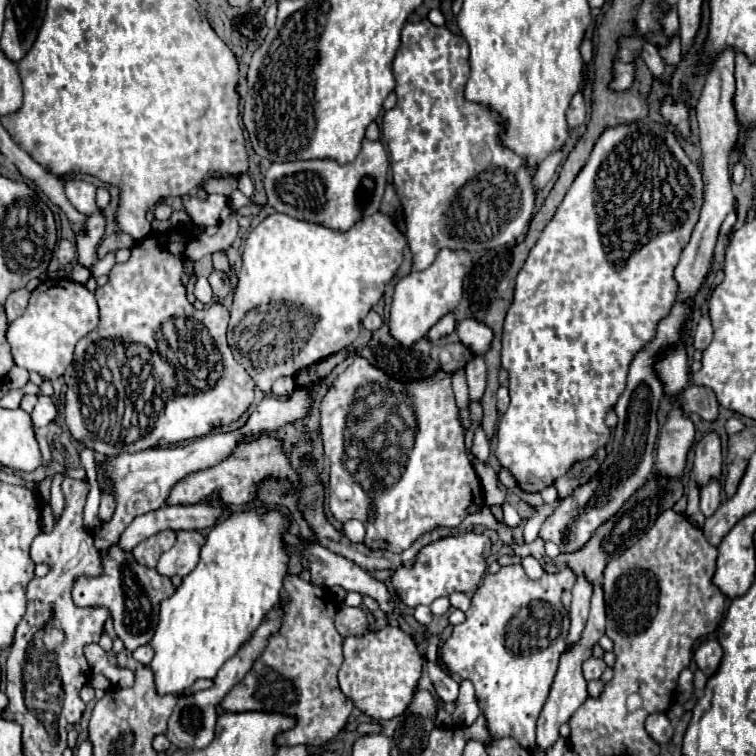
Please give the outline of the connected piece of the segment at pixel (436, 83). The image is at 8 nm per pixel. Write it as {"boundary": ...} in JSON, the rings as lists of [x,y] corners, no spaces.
{"boundary":[[[421,20],[417,24],[409,22],[405,24],[403,32],[401,32],[401,48],[393,60],[393,74],[397,80],[395,86],[395,94],[397,94],[397,106],[393,110],[387,110],[383,114],[383,138],[387,140],[389,146],[389,154],[391,154],[391,166],[393,166],[393,184],[397,188],[397,194],[401,198],[401,206],[405,212],[405,222],[407,222],[407,244],[413,252],[413,264],[415,270],[425,270],[427,266],[431,266],[431,262],[435,260],[435,254],[439,252],[439,248],[447,246],[451,250],[469,250],[469,252],[479,252],[479,250],[489,250],[489,248],[497,248],[509,242],[515,242],[529,226],[531,216],[533,216],[533,206],[535,206],[535,186],[533,186],[533,178],[537,168],[533,168],[533,172],[529,172],[529,168],[525,168],[525,160],[521,160],[521,156],[517,156],[513,150],[505,148],[501,144],[501,128],[505,128],[505,124],[501,124],[501,116],[497,116],[497,112],[493,112],[491,108],[485,108],[483,104],[477,102],[469,102],[463,96],[463,88],[465,88],[465,62],[469,58],[469,50],[465,46],[465,38],[457,36],[453,32],[449,32],[447,28],[439,28],[433,26],[429,20]]]}

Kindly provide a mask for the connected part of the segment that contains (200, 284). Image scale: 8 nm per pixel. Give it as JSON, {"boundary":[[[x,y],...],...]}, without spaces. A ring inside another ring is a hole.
{"boundary":[[[205,276],[197,278],[197,284],[195,284],[195,298],[201,300],[203,304],[211,304],[213,302],[213,292],[211,292],[211,286],[207,282]]]}

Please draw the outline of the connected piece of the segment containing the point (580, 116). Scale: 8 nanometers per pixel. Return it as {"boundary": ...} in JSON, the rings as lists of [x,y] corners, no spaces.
{"boundary":[[[577,92],[571,100],[571,106],[567,110],[567,124],[569,128],[577,128],[585,122],[585,114],[587,114],[587,108],[585,108],[585,100],[583,100],[583,94]]]}

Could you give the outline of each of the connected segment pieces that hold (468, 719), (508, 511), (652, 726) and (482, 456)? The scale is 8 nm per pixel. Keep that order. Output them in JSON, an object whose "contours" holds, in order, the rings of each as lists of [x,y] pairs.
{"contours":[[[[469,680],[460,683],[459,700],[456,701],[452,712],[454,726],[470,726],[481,714],[471,683]]],[[[503,502],[503,520],[505,520],[505,524],[509,524],[511,528],[521,526],[521,516],[519,516],[517,510],[515,510],[513,506],[509,506],[507,502]]],[[[655,712],[653,716],[647,716],[645,720],[645,728],[649,732],[649,736],[657,742],[657,744],[665,744],[671,740],[673,736],[673,726],[667,718],[665,712]]],[[[477,430],[475,438],[473,438],[473,454],[481,462],[487,462],[489,460],[489,440],[487,440],[487,436],[485,436],[483,430]]]]}

